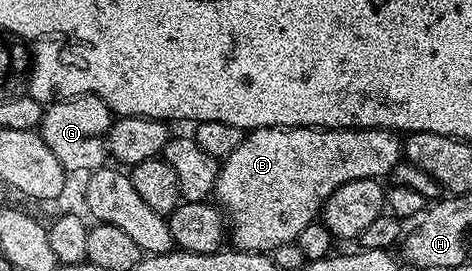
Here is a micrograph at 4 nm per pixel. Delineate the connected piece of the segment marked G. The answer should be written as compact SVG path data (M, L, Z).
M84 93L45 105L45 114L41 117L39 132L43 143L51 147L55 159L63 163L66 174L82 173L88 175L94 169L100 169L107 161L107 138L109 127L115 120L109 105L103 103L96 93Z

